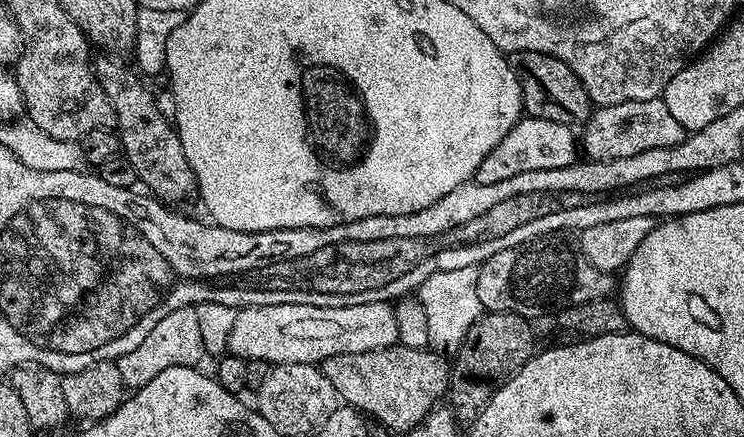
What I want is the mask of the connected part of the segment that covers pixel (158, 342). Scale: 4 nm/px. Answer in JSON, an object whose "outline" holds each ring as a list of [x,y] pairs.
{"outline":[[[187,304],[178,310],[170,310],[134,350],[116,357],[115,364],[118,366],[118,374],[122,374],[122,382],[125,389],[135,390],[146,386],[150,378],[158,378],[162,370],[170,370],[174,366],[186,366],[187,368],[199,365],[204,356],[204,328],[200,325],[199,307]]]}

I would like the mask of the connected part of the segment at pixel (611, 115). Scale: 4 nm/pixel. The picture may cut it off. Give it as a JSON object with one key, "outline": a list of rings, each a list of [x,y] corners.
{"outline":[[[660,98],[654,100],[631,100],[621,104],[605,104],[597,107],[592,115],[588,117],[582,131],[584,131],[584,136],[582,132],[582,148],[583,151],[584,148],[588,151],[587,159],[589,161],[630,158],[634,154],[642,154],[646,150],[678,146],[683,142],[686,135],[682,122],[678,122],[674,118],[674,114],[670,114],[670,110],[666,110],[663,99]]]}

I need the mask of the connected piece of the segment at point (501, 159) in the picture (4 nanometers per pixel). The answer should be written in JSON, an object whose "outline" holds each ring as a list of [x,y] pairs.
{"outline":[[[525,115],[516,121],[515,126],[482,158],[482,166],[478,166],[474,177],[475,183],[506,182],[506,178],[514,178],[514,174],[526,174],[530,170],[558,170],[577,163],[578,136],[567,124],[546,122],[546,118],[534,118]]]}

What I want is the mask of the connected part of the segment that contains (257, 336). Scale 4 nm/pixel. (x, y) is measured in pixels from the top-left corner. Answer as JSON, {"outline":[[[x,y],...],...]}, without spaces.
{"outline":[[[379,300],[354,306],[306,306],[279,304],[254,306],[235,313],[236,321],[228,332],[227,351],[249,362],[265,360],[265,365],[319,365],[334,354],[354,354],[366,350],[391,348],[398,341],[396,309]]]}

